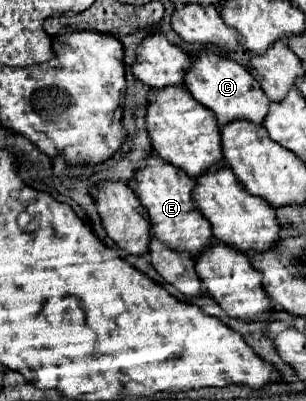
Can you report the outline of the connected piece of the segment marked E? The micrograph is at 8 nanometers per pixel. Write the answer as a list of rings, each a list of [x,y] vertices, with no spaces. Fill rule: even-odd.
[[[148,155],[146,159],[136,163],[134,191],[142,207],[148,211],[154,237],[166,243],[168,247],[172,247],[174,251],[186,251],[190,255],[202,251],[212,239],[210,223],[206,223],[206,219],[202,219],[202,213],[194,207],[194,199],[192,199],[194,183],[196,181],[190,179],[182,169],[170,165],[158,155]]]

